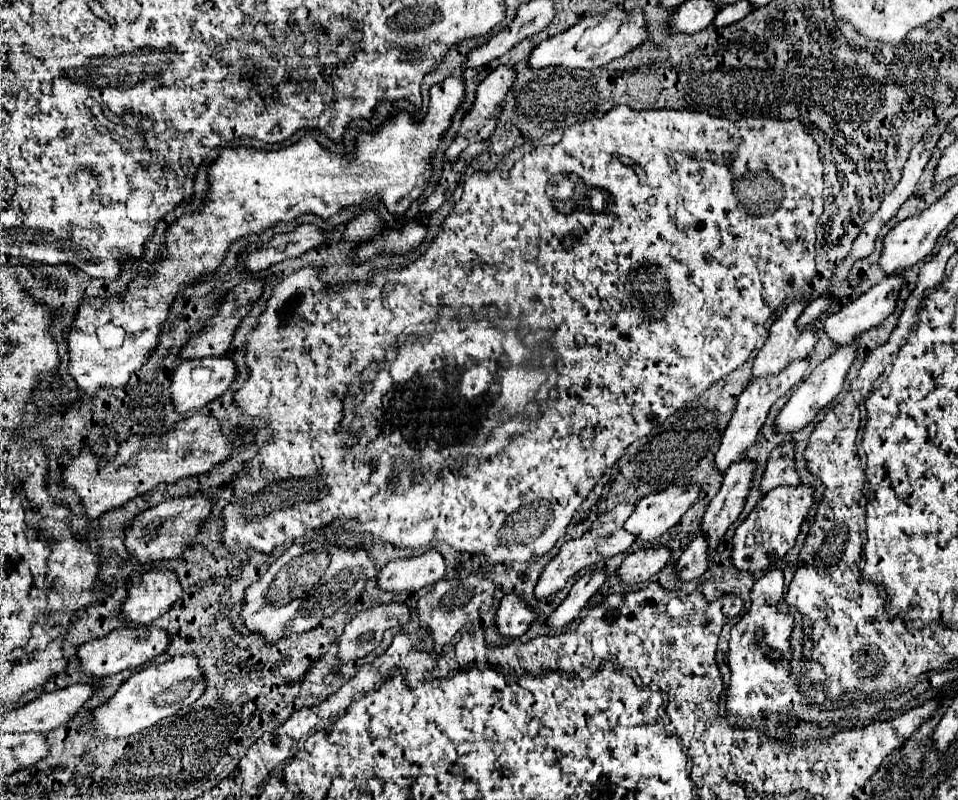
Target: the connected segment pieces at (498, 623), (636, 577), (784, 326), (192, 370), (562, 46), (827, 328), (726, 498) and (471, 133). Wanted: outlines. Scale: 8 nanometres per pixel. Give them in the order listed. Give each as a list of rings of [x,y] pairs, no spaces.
[[[517,595],[503,597],[497,613],[495,613],[495,627],[503,639],[521,637],[531,621],[535,621],[535,613],[521,601]]]
[[[665,547],[639,549],[635,553],[629,553],[625,557],[625,561],[621,563],[621,567],[617,569],[617,577],[625,585],[635,585],[635,583],[647,581],[665,567],[665,563],[669,561],[669,555],[671,553]]]
[[[793,301],[793,303],[773,321],[773,325],[771,325],[771,329],[769,329],[771,333],[769,333],[765,345],[761,347],[761,351],[759,351],[757,357],[755,357],[753,373],[751,373],[753,379],[763,377],[763,375],[777,375],[777,373],[781,373],[783,369],[787,369],[791,363],[803,361],[803,359],[809,357],[809,353],[813,351],[813,345],[817,343],[817,339],[815,339],[813,327],[807,327],[807,329],[797,329],[797,327],[795,327],[795,321],[797,321],[797,317],[803,313],[803,309],[805,309],[805,305],[803,305],[801,301]]]
[[[209,357],[203,361],[185,361],[173,371],[171,379],[171,401],[175,407],[175,413],[189,413],[189,411],[199,411],[205,407],[209,401],[217,399],[233,381],[235,377],[235,365],[229,357]]]
[[[613,7],[609,13],[585,17],[571,29],[541,41],[529,53],[527,63],[531,69],[543,69],[543,67],[555,67],[555,65],[595,69],[595,67],[607,65],[613,59],[623,57],[627,51],[641,45],[641,41],[645,41],[645,39],[647,39],[647,31],[645,31],[645,17],[643,17],[641,9],[623,11],[623,9]]]
[[[893,273],[891,277],[885,277],[881,283],[877,283],[875,287],[871,287],[867,293],[863,293],[859,299],[855,299],[853,303],[849,303],[847,307],[839,309],[837,313],[829,315],[825,321],[823,321],[823,331],[829,335],[829,339],[833,343],[837,343],[837,347],[843,347],[843,345],[851,345],[857,337],[861,337],[861,333],[881,325],[895,309],[895,301],[897,301],[897,293],[899,289],[905,285],[901,273]]]
[[[747,459],[727,469],[727,473],[723,475],[719,493],[713,497],[713,501],[709,503],[701,519],[701,529],[699,529],[701,535],[705,535],[707,539],[715,539],[715,543],[721,543],[725,531],[737,521],[745,505],[753,471],[755,471],[755,465]]]
[[[497,67],[479,83],[475,93],[475,103],[465,113],[457,137],[445,151],[447,161],[455,161],[457,155],[467,145],[485,141],[489,137],[489,133],[495,129],[495,121],[499,117],[499,105],[503,103],[503,97],[511,87],[513,77],[515,77],[513,67]]]

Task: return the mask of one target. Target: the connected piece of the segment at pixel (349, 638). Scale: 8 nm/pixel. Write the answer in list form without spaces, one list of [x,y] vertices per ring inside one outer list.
[[[401,603],[379,605],[367,611],[361,611],[353,617],[339,639],[339,663],[353,661],[357,655],[369,655],[375,651],[383,639],[383,633],[393,627],[401,627],[409,621],[409,609]]]

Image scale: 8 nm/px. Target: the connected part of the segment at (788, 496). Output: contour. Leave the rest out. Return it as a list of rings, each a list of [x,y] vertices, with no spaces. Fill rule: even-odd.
[[[803,485],[777,487],[771,493],[767,493],[747,515],[747,519],[735,529],[735,535],[731,539],[731,565],[737,571],[747,573],[759,573],[775,565],[777,557],[783,557],[795,545],[801,523],[805,521],[811,503],[813,503],[813,489]],[[749,535],[753,535],[753,543],[747,541]]]

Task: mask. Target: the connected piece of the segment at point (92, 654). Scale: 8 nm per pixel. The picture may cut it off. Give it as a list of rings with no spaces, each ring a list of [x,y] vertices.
[[[123,627],[123,629],[111,631],[109,635],[101,637],[101,639],[93,639],[93,641],[87,641],[85,645],[79,645],[77,657],[79,657],[79,667],[85,675],[109,677],[109,675],[115,675],[123,669],[137,669],[137,667],[149,663],[153,657],[161,655],[163,649],[167,649],[167,645],[169,645],[169,637],[163,629]]]

